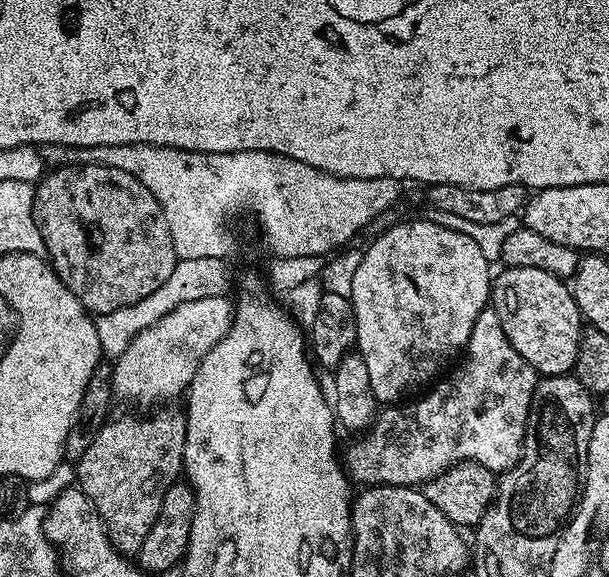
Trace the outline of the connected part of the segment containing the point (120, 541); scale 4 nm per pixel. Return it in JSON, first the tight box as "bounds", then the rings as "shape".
{"bounds":[76,408,186,555],"shape":[[[154,408],[149,411],[150,418],[117,418],[111,417],[96,432],[96,440],[88,444],[88,452],[76,460],[78,466],[77,485],[92,500],[96,512],[106,525],[112,544],[121,554],[137,555],[140,544],[148,537],[156,516],[160,516],[160,504],[164,504],[164,492],[179,481],[183,473],[182,457],[186,443],[186,416],[181,409]]]}

